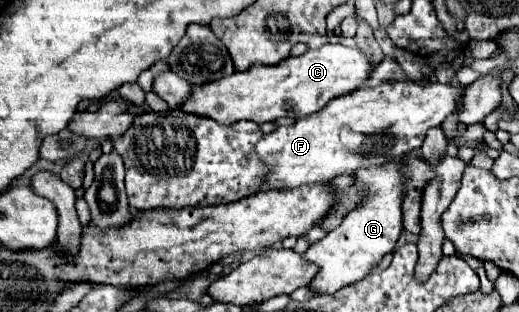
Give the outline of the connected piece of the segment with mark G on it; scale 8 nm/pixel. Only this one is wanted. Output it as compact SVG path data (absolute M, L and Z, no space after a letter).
M384 164L374 168L358 168L354 172L356 178L362 182L368 196L364 198L362 206L352 210L342 224L328 232L322 240L312 244L302 258L310 264L318 266L316 276L312 278L310 290L314 294L334 294L340 288L354 284L368 276L368 272L378 266L384 254L394 250L394 244L402 232L402 196L404 196L404 182L398 164Z

